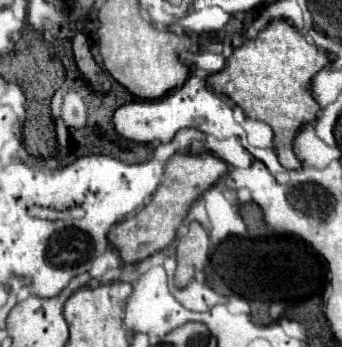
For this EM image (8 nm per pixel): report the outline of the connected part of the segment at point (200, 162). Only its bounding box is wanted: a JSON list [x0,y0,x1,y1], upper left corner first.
[108,152,228,264]

